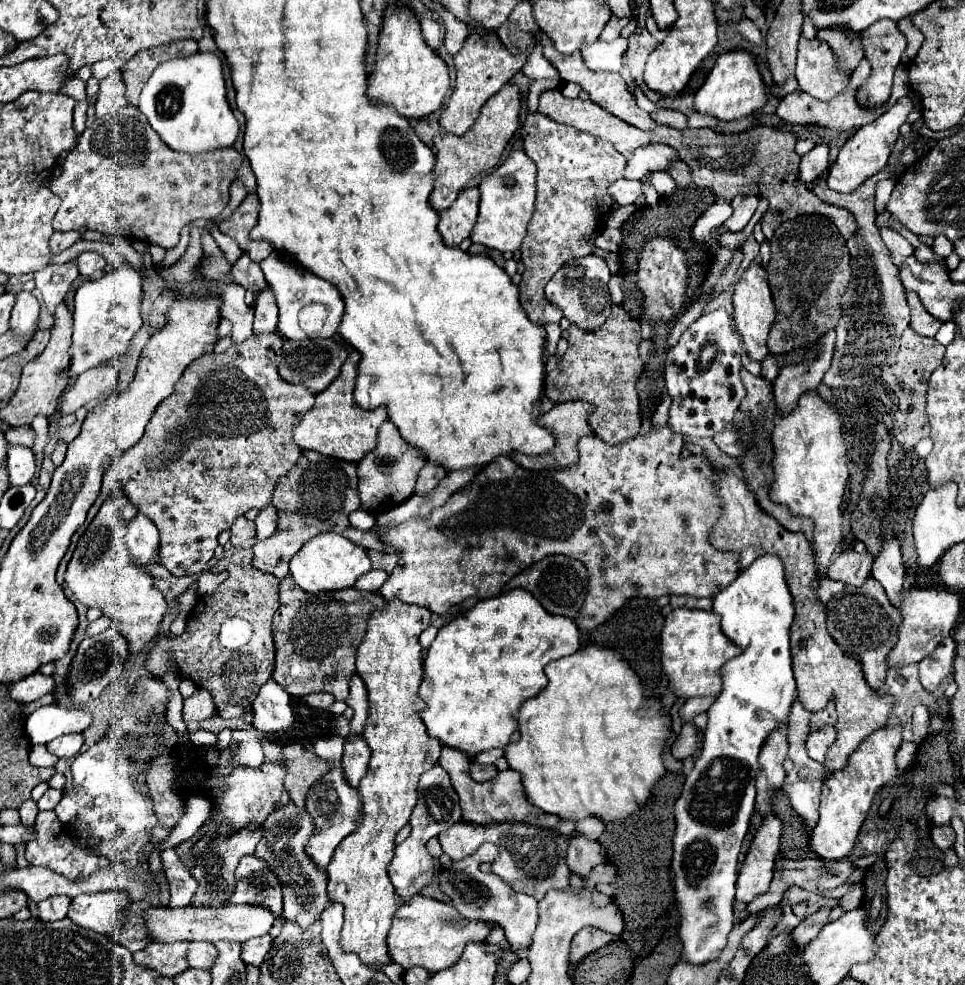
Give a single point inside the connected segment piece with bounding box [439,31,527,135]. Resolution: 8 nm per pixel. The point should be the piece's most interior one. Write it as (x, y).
(483, 66)

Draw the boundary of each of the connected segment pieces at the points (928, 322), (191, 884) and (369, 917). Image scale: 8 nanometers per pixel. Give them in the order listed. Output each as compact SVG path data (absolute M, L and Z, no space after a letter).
M905 291L905 297L911 307L911 327L923 337L935 337L943 323L939 319L935 319L931 313L927 313L927 309L921 305L917 293Z
M165 849L161 853L161 863L163 863L165 875L167 875L167 881L169 881L169 889L171 889L169 907L191 905L191 897L197 889L197 881L191 877L187 867L179 859L177 851L175 849Z
M387 601L383 609L371 615L367 635L357 651L357 675L365 681L369 691L369 715L361 737L371 751L371 759L369 771L359 785L363 813L357 829L349 833L333 853L333 861L327 867L327 893L331 901L345 905L345 925L341 933L343 949L357 953L363 963L375 969L391 963L385 941L391 919L401 907L387 873L387 865L395 851L395 835L409 823L417 803L421 773L437 765L441 753L441 745L427 737L419 717L425 703L419 697L423 649L417 637L429 627L429 619L431 611L425 607Z

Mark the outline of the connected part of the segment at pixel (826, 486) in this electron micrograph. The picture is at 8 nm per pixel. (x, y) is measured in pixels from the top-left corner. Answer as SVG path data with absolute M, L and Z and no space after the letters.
M817 391L799 397L797 407L787 413L775 413L775 427L771 441L775 447L775 483L771 499L783 503L793 515L811 517L815 521L813 549L817 557L817 567L825 569L835 547L841 543L841 503L847 485L847 461L845 461L845 439L843 439L843 419L831 403L827 403Z

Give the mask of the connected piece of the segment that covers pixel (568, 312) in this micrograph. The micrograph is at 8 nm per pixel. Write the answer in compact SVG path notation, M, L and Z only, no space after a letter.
M587 255L583 259L573 259L569 263L565 263L547 283L545 293L547 299L555 305L559 305L565 313L565 317L579 325L585 331L595 331L599 329L605 319L609 317L609 309L611 309L611 295L607 289L611 271L609 265L605 263L605 259L597 257L597 255Z

